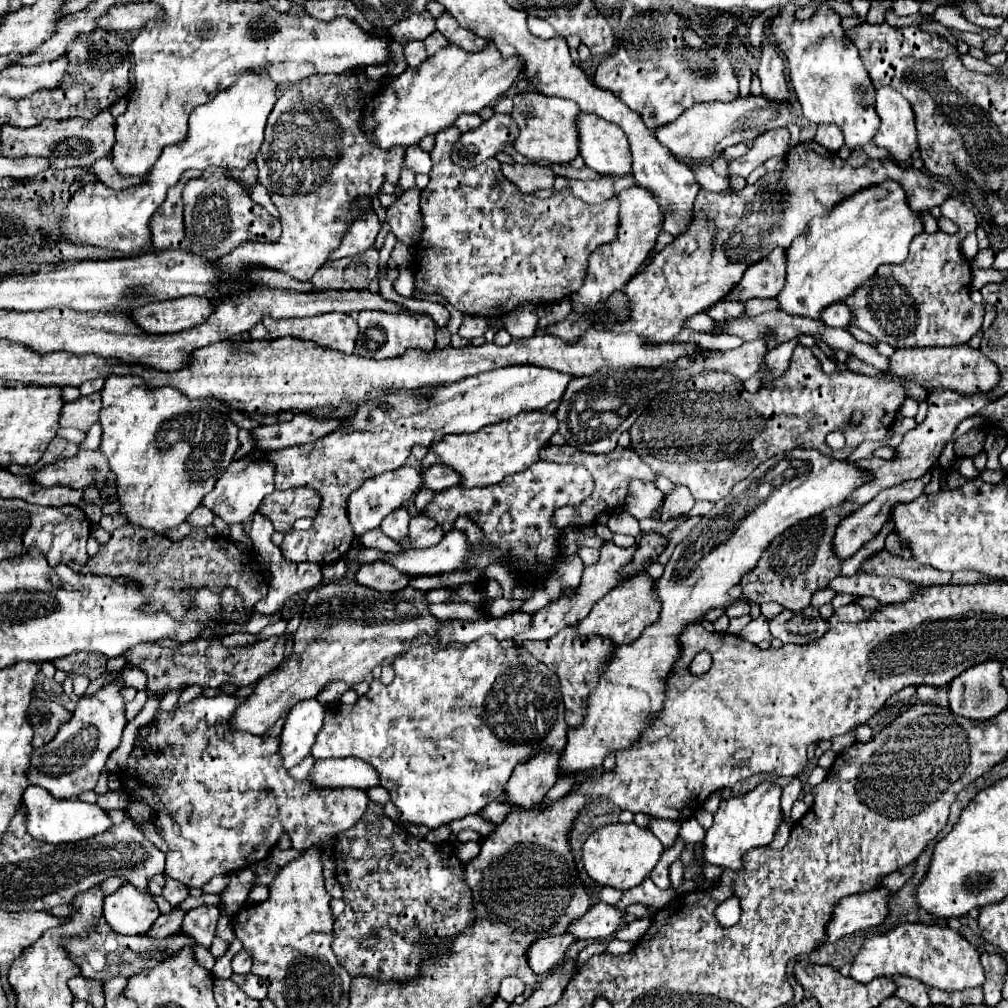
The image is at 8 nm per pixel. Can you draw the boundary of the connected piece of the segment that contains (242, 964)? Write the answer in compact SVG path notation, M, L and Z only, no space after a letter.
M240 950L240 952L232 958L232 970L234 970L236 974L248 974L250 968L252 968L252 956L250 956L250 952Z

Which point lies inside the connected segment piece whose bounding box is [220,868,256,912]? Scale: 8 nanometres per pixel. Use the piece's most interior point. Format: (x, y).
(233, 897)

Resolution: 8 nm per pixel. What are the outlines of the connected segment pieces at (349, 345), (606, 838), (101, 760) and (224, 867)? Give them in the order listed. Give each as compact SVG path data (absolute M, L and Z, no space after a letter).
M322 314L312 318L284 318L284 320L262 320L272 338L292 336L300 340L312 340L322 348L334 348L344 354L352 354L358 336L358 324L346 314Z
M634 822L632 824L608 824L596 830L594 834L588 836L588 840L582 846L582 864L586 874L598 884L598 886L612 886L616 890L630 890L638 886L656 862L660 860L664 848L660 840L648 830L648 828L638 828Z
M110 682L96 694L80 698L72 720L58 730L58 736L50 744L34 748L30 784L38 784L58 798L76 798L78 794L94 788L110 752L118 748L122 730L126 726L122 688L122 682Z
M216 694L216 696L210 696L210 698L208 696L198 696L194 702L188 702L184 706L174 706L174 710L170 710L170 712L158 712L154 716L154 720L150 720L146 726L138 728L134 750L132 750L124 770L120 770L120 782L122 782L124 790L130 794L132 800L136 798L138 802L144 802L144 804L150 806L154 826L158 828L158 834L168 844L166 876L174 878L174 880L178 880L178 882L182 882L186 886L192 886L192 888L202 888L206 882L210 882L210 878L214 878L218 874L228 876L228 874L232 874L236 870L242 870L244 866L262 862L268 856L268 850L272 850L276 846L276 842L280 840L282 834L290 836L292 848L296 848L296 850L308 850L312 846L320 846L322 848L322 846L326 846L330 842L330 838L334 838L336 834L352 828L362 818L362 812L366 810L366 804L368 804L368 794L364 790L358 790L358 788L318 788L310 780L302 780L302 782L294 780L288 774L288 770L282 768L282 758L280 758L280 732L282 732L282 726L286 722L286 716L282 716L264 736L256 736L256 734L250 734L250 732L236 730L236 728L232 728L230 718L236 712L238 704L242 704L244 700L246 698L228 696L228 694Z

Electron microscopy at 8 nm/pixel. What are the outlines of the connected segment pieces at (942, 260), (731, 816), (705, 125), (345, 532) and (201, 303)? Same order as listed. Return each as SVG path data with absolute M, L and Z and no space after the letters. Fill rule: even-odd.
M918 234L912 240L910 254L902 264L880 266L876 274L854 290L846 304L852 312L850 326L856 326L880 342L894 348L926 348L926 346L958 346L966 344L982 326L984 304L970 300L970 262L960 252L962 234Z
M770 782L758 784L752 792L744 796L732 796L730 800L720 802L718 812L714 814L714 824L706 830L706 836L702 840L702 856L694 854L694 862L698 866L704 864L714 864L720 868L730 868L730 870L742 870L744 862L742 856L750 848L758 846L768 846L778 830L782 810L780 810L780 796L782 788Z
M748 96L748 98L736 98L730 104L724 102L702 102L694 104L694 108L688 108L670 124L664 124L654 130L660 144L664 144L670 154L676 160L708 160L712 156L722 154L728 146L756 140L760 134L788 126L796 116L796 110L788 104L786 108L778 108L776 104L770 104L770 100L762 96Z
M506 366L506 368L498 368L498 370L472 376L470 380L460 380L458 384L434 388L430 396L414 396L414 392L394 392L394 396L386 396L386 404L390 404L390 408L358 408L358 412L348 418L350 424L346 424L346 428L340 428L338 432L324 436L322 440L282 448L282 450L268 454L268 460L276 464L276 488L278 490L308 486L308 488L314 488L322 496L322 508L318 510L318 516L314 518L314 526L306 532L294 530L286 534L280 546L282 554L290 562L316 562L320 566L326 566L342 558L352 548L352 542L354 542L354 532L350 528L350 522L346 520L346 500L356 488L360 488L360 484L364 484L368 478L376 474L398 470L400 466L404 466L414 444L430 446L434 442L440 442L446 434L476 432L484 426L508 420L524 410L546 408L550 402L562 398L568 382L570 382L570 376L548 370L548 368Z
M184 296L178 300L154 300L132 312L146 332L182 332L204 324L214 312L214 304L204 296Z

